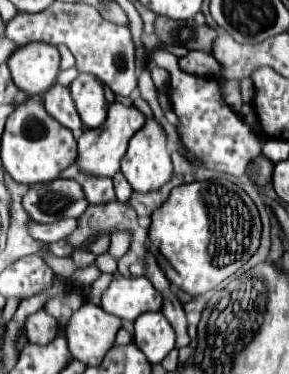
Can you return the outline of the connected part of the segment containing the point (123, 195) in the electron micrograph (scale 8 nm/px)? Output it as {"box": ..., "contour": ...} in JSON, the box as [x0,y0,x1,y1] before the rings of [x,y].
{"box":[113,171,133,203],"contour":[[[121,171],[113,177],[113,183],[115,183],[115,195],[117,195],[117,199],[119,199],[121,203],[129,203],[131,195],[133,195],[133,189],[131,189],[131,185],[127,183],[127,179],[121,175]]]}

